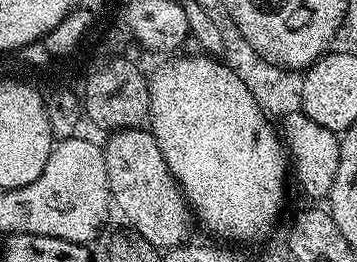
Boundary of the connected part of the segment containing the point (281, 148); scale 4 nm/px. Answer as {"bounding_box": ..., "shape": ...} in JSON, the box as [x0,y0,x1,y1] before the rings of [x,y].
{"bounding_box":[147,53,291,239],"shape":[[[196,53],[197,55],[185,55],[182,59],[173,59],[170,63],[165,63],[161,68],[158,69],[154,75],[150,74],[148,76],[149,81],[149,117],[147,120],[147,127],[150,131],[152,131],[155,141],[158,142],[159,149],[162,150],[163,159],[167,163],[167,169],[176,179],[178,185],[181,187],[181,191],[185,196],[186,202],[189,204],[192,214],[195,216],[196,222],[202,223],[203,226],[206,227],[207,230],[210,231],[213,235],[218,235],[221,239],[257,239],[260,235],[265,235],[269,231],[269,223],[273,223],[277,219],[277,214],[281,211],[281,206],[285,203],[285,179],[287,183],[287,176],[291,171],[291,164],[287,158],[287,152],[285,150],[285,144],[279,134],[278,128],[276,126],[272,127],[270,116],[266,115],[264,111],[261,110],[261,107],[255,101],[255,97],[251,95],[251,89],[247,89],[247,85],[243,85],[243,81],[239,81],[239,77],[237,74],[233,72],[233,68],[229,66],[228,63],[222,61],[217,57],[210,57],[204,53]]]}

